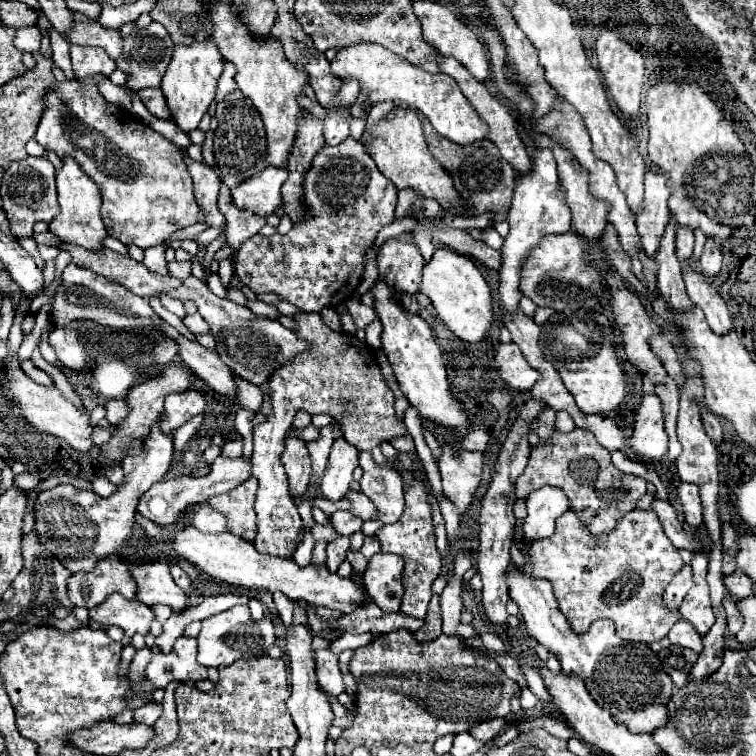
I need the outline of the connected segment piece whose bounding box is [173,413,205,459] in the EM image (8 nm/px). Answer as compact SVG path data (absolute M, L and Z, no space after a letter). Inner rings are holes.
M199 413L197 417L191 417L185 425L181 425L177 431L175 431L175 437L173 437L173 443L175 443L175 459L181 459L181 451L185 449L185 443L189 441L189 437L201 427L205 415Z

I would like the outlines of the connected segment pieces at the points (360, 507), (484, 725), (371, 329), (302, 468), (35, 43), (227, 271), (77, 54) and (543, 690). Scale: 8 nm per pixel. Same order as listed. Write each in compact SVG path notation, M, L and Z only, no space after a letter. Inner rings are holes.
M349 491L349 493L345 495L345 499L351 503L351 509L349 509L349 511L351 511L353 515L361 517L363 521L375 517L375 505L373 505L371 499L367 499L363 493L359 493L359 491Z
M489 719L489 721L481 721L481 723L479 723L477 727L473 727L469 733L471 733L475 739L487 743L487 741L491 741L495 735L499 735L499 733L505 729L505 725L507 725L505 719Z
M375 319L371 325L365 327L365 335L367 335L367 343L373 349L381 349L381 321Z
M289 437L285 441L285 451L281 455L281 463L285 467L285 473L289 477L289 489L295 497L303 495L307 485L309 485L309 475L311 475L311 461L309 461L309 453L305 441Z
M31 25L31 27L21 27L21 29L17 31L17 35L15 35L15 47L17 47L19 51L29 51L29 53L33 53L33 51L39 49L39 45L41 45L41 33L39 33L39 29L37 29L35 25Z
M229 258L220 260L218 273L222 285L226 288L234 273L234 268Z
M71 45L69 53L71 53L71 63L73 63L73 73L77 79L83 79L95 73L111 75L115 69L115 61L103 49Z
M521 665L521 669L523 669L525 677L527 677L529 689L531 689L543 703L551 703L551 695L549 695L549 691L547 691L547 687L545 687L541 675L539 675L537 671L533 671L531 667L525 667L525 665Z

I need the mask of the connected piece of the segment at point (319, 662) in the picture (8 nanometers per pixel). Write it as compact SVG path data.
M329 649L315 651L315 671L317 671L317 683L321 691L329 697L339 697L345 691L343 675L337 665L337 655L333 655Z

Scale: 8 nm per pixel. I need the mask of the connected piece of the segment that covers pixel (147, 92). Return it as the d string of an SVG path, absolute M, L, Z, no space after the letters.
M155 87L155 89L141 89L137 95L141 97L141 101L145 103L145 107L147 107L155 117L171 119L171 117L169 117L167 103L165 103L165 97L163 97L163 91L161 91L159 87Z

